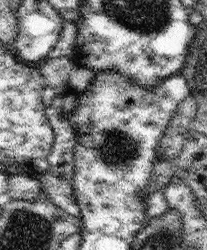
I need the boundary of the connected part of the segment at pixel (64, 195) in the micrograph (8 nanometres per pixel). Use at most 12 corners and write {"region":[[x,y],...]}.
{"region":[[49,171],[40,189],[69,216],[81,217],[73,187]]}

